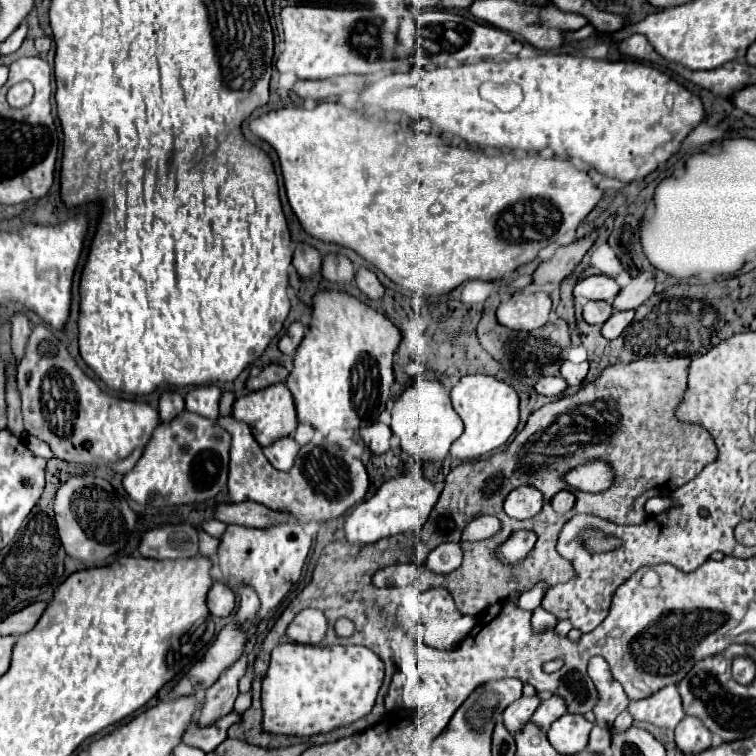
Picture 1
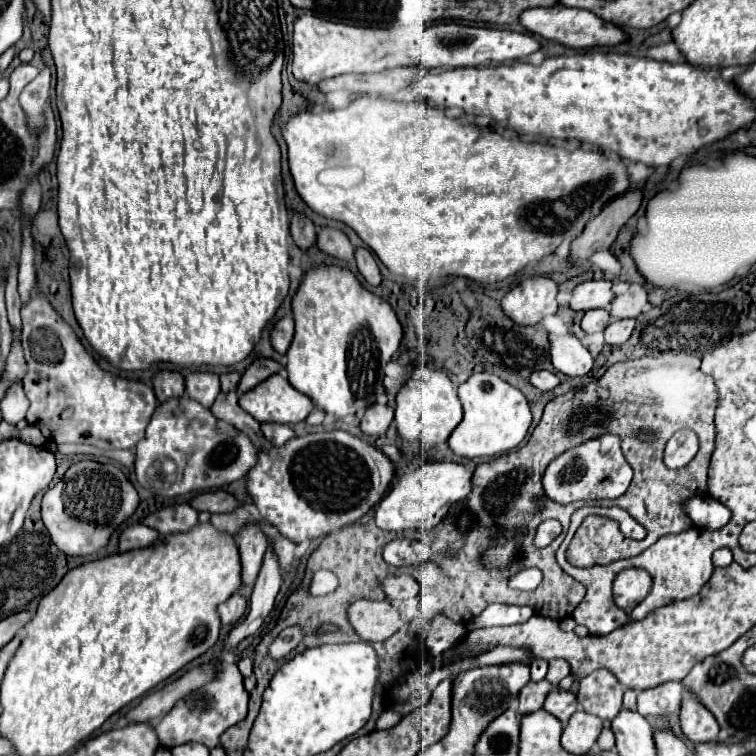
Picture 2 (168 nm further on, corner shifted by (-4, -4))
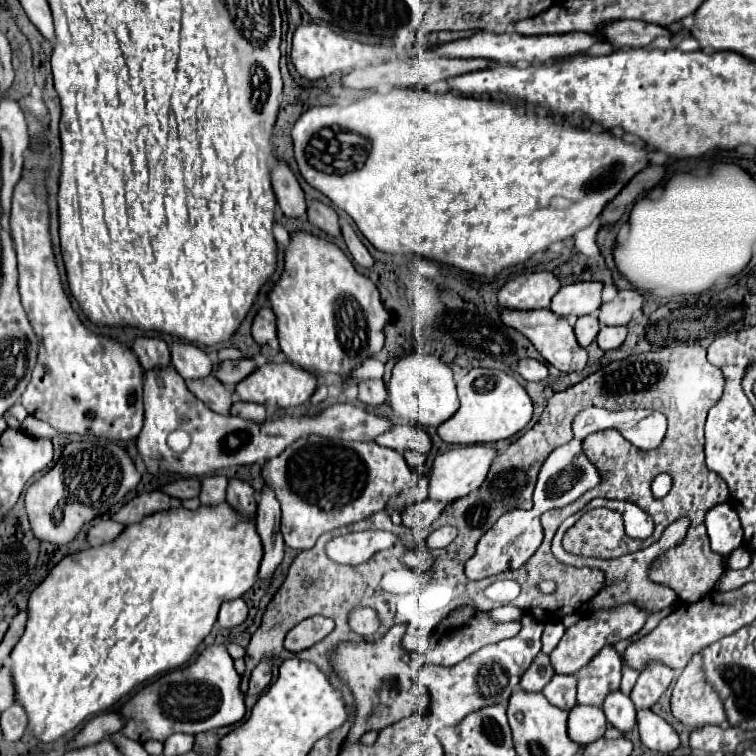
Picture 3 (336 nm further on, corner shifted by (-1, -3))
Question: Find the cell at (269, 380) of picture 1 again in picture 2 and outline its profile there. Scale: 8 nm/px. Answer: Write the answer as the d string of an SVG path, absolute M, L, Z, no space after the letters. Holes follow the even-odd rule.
M256 359L250 363L250 367L244 371L240 383L238 383L238 393L246 393L250 389L254 389L254 385L262 383L264 379L268 379L272 373L278 373L280 365L274 359Z

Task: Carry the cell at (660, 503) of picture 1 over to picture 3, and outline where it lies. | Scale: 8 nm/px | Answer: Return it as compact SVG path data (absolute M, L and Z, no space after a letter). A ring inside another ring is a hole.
M717 504L705 512L705 528L711 540L713 552L719 556L727 556L731 550L743 544L743 530L739 524L739 516L731 504Z

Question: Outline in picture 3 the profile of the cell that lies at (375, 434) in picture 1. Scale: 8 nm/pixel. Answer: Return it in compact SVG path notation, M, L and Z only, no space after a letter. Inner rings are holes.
M371 380L371 382L359 384L359 402L367 404L367 406L381 406L383 402L387 402L385 384L381 380Z

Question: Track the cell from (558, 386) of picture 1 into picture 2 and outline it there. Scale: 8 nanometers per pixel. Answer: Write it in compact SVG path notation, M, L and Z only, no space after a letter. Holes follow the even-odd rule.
M534 371L530 375L530 383L540 391L552 391L560 383L560 379L550 371Z

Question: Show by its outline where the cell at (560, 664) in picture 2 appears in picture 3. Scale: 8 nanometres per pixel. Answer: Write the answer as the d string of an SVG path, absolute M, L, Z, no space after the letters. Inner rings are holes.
M631 604L621 606L621 608L613 608L613 610L593 612L591 616L585 614L573 628L569 628L565 632L561 642L551 652L551 666L553 666L555 674L577 674L603 646L615 644L615 642L621 642L621 640L633 636L639 628L643 628L645 620L647 620L645 612L639 610L637 606L631 606Z

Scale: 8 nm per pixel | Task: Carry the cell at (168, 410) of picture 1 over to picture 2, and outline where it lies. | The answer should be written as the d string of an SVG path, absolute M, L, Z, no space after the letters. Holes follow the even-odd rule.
M160 371L152 379L154 393L158 401L166 401L170 397L182 397L184 395L184 377L178 371Z

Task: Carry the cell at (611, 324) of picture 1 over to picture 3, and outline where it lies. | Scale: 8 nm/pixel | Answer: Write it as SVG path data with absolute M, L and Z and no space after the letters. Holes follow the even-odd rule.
M603 326L599 330L597 344L605 352L607 350L615 350L615 348L619 348L625 342L625 336L627 336L627 328L625 326Z

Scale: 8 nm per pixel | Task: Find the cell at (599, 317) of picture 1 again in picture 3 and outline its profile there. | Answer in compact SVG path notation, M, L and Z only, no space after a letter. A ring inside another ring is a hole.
M587 314L587 316L581 316L575 324L575 336L577 336L577 342L587 348L599 334L601 326L599 326L599 318L597 314Z

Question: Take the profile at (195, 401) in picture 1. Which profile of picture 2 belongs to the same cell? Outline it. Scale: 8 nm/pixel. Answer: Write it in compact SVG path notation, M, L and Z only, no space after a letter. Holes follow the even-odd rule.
M194 371L186 375L186 393L190 393L190 397L200 401L204 407L212 407L212 401L220 393L218 375L212 371Z

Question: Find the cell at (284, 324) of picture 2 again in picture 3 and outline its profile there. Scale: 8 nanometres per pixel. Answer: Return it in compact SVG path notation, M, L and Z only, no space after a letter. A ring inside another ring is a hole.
M261 308L253 320L253 338L257 344L265 346L269 340L277 338L277 316L271 308Z

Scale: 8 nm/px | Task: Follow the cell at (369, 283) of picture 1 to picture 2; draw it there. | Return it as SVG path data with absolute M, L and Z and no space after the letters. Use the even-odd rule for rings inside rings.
M356 247L356 265L358 265L358 271L362 273L362 277L370 283L370 285L380 285L380 269L372 257L372 253L364 247Z

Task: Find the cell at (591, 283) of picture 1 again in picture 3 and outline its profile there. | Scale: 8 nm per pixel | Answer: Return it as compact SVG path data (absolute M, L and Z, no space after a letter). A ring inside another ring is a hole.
M575 282L561 286L561 290L553 296L551 310L559 316L593 314L601 308L601 290L601 282Z

